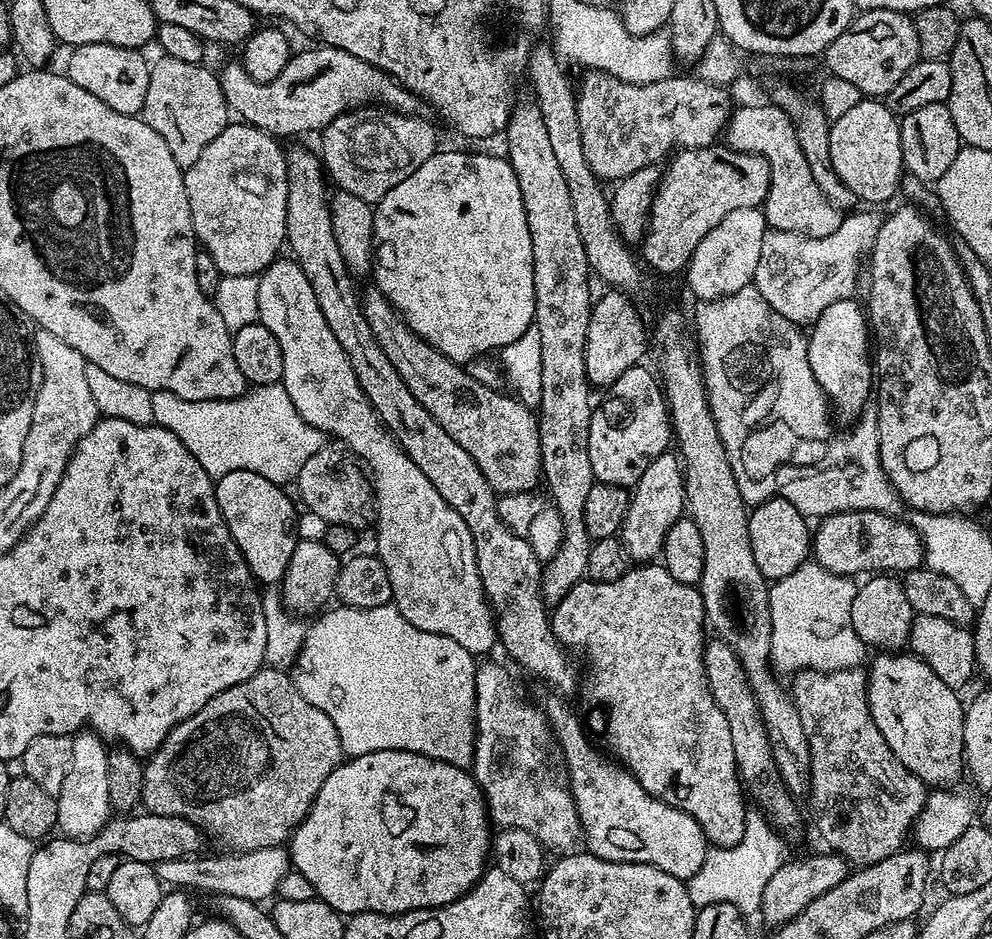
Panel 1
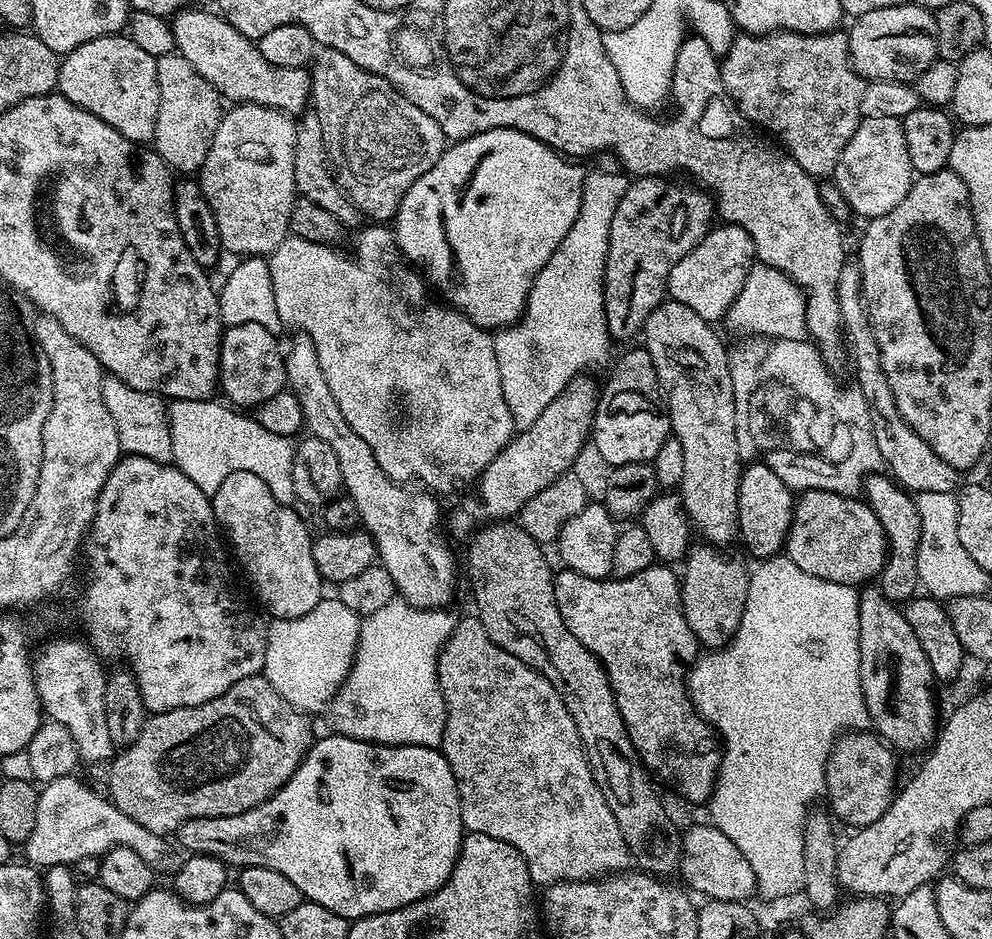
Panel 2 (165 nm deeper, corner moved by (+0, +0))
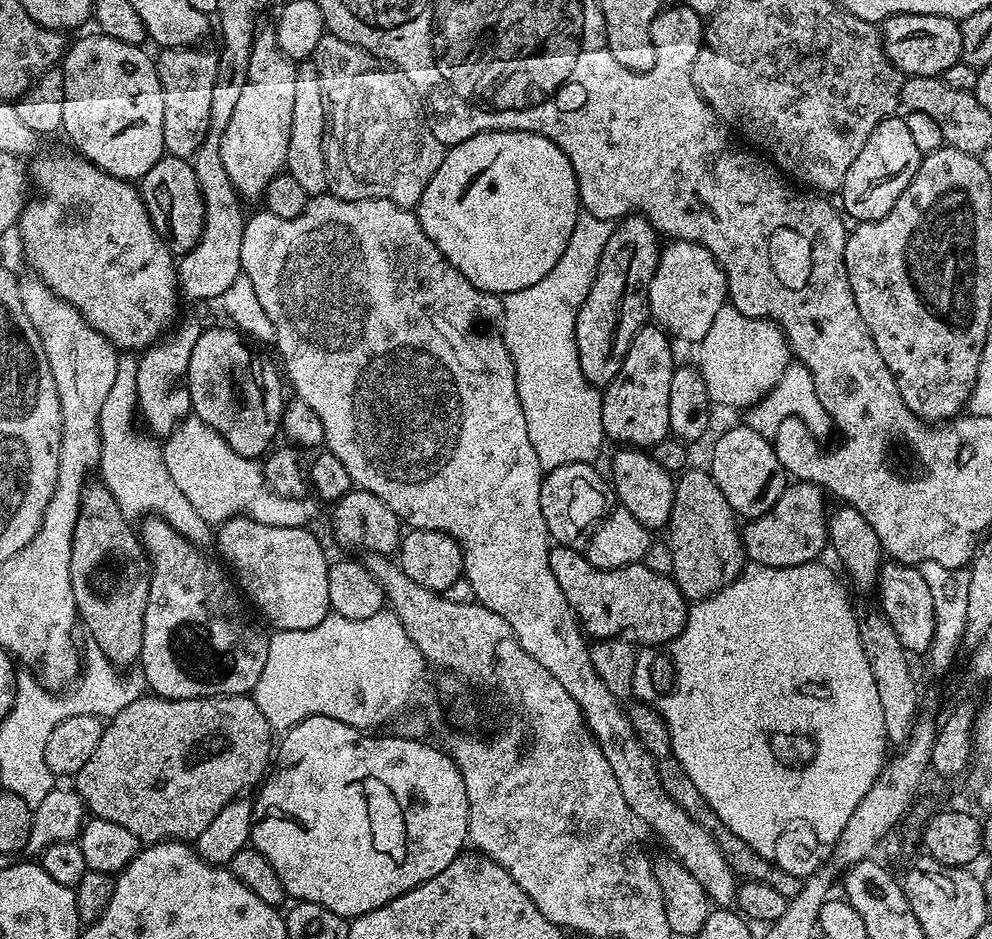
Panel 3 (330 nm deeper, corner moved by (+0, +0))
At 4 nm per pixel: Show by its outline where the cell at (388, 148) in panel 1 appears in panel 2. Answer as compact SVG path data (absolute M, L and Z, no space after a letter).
M320 48L310 71L310 104L322 122L322 138L326 138L336 181L369 221L391 221L406 190L444 153L446 138L438 122L418 110L384 76L350 62L346 54L333 48Z

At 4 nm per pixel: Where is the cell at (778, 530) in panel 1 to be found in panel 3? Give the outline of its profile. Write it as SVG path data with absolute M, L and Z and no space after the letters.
M744 424L726 429L713 442L710 473L737 517L750 521L766 514L766 510L782 498L782 490L788 487L790 480L782 462L778 462L778 454L774 454L771 439L756 429L759 427Z

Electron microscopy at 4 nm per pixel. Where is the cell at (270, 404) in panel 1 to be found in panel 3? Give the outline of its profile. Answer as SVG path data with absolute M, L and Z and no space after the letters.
M189 416L167 437L164 451L168 472L180 492L189 502L208 500L208 504L200 504L197 512L212 526L219 526L239 514L270 526L300 528L307 525L308 512L303 501L274 494L265 482L259 461L238 454L212 427L195 416Z

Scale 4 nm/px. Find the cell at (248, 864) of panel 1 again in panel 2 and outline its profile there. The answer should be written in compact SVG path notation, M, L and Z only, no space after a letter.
M75 775L54 778L54 782L43 785L39 789L38 818L34 818L34 830L30 830L30 838L22 845L23 859L27 863L37 869L47 870L58 864L71 866L78 858L101 857L112 848L129 848L134 850L134 854L142 857L142 862L146 862L146 866L150 866L153 873L175 873L180 867L182 856L170 843L168 836L154 834L154 830L146 830L146 826L134 822L134 818L126 818L126 814L122 814L122 810L118 810L118 806L114 806L107 795L99 796L90 785L83 784L82 781L76 779Z

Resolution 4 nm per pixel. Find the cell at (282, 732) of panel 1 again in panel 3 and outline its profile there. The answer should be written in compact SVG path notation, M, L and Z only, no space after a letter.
M141 694L105 723L102 742L98 742L86 766L75 774L74 790L95 819L118 822L142 842L194 842L214 822L222 806L243 797L247 788L255 789L265 779L274 760L272 739L270 722L266 722L251 695L167 700L155 694Z

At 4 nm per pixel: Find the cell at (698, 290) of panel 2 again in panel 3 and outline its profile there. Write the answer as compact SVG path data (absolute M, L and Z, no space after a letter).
M672 240L663 245L654 278L650 278L648 283L648 311L651 319L669 337L692 342L706 338L710 322L714 322L714 314L718 314L727 300L726 274L710 250L685 240Z

